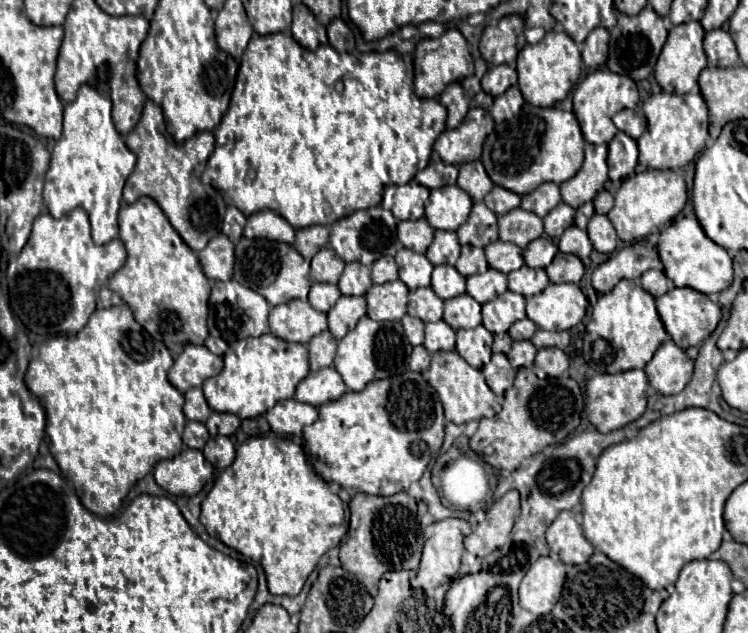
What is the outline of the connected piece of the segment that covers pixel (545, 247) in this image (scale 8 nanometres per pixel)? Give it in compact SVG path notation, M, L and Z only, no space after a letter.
M542 236L524 248L524 262L530 268L546 268L552 262L556 252L558 252L558 246L554 244L554 240L550 240L548 236Z

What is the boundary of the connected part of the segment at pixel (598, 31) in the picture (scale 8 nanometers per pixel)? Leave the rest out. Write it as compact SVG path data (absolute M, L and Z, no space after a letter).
M594 28L588 34L588 38L580 44L582 60L588 68L604 66L606 56L608 56L608 40L610 40L610 34L606 28Z

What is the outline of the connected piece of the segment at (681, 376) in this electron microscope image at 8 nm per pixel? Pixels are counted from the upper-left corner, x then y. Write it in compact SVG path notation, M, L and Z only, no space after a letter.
M670 338L656 350L654 358L644 366L650 386L658 394L680 394L692 378L694 360L686 356Z

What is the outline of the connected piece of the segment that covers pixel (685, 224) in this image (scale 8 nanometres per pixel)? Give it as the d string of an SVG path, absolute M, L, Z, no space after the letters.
M682 216L676 218L666 230L660 232L658 240L658 254L664 264L664 274L676 284L676 286L688 286L702 294L722 292L732 284L732 258L728 252L714 244L702 230L696 218Z

